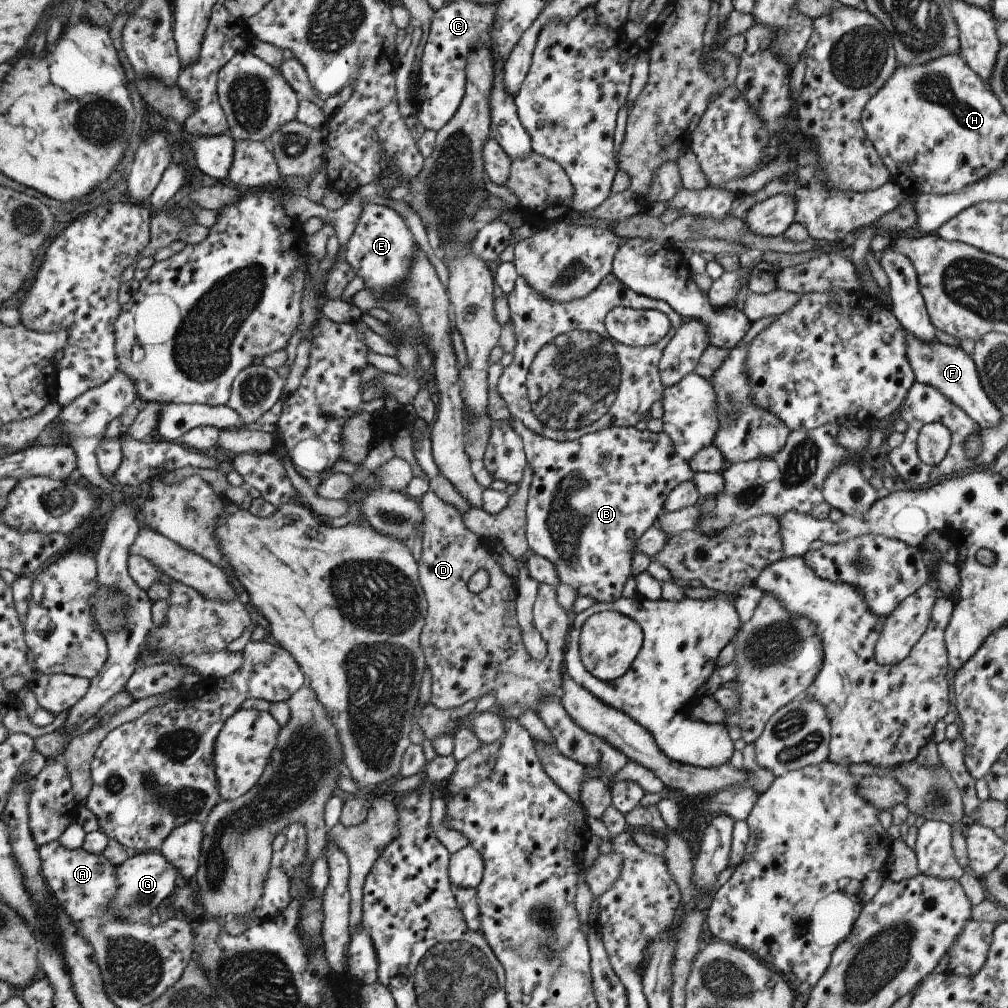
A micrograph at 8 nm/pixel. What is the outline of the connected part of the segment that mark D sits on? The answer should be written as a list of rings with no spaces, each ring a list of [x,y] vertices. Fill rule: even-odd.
[[[431,490],[423,493],[420,501],[421,512],[423,512],[423,530],[421,536],[421,556],[419,556],[419,560],[417,560],[416,565],[418,572],[418,581],[423,589],[426,607],[425,607],[425,618],[423,623],[422,632],[419,633],[419,644],[421,644],[421,648],[424,654],[425,666],[427,666],[427,670],[429,670],[429,674],[431,674],[431,691],[429,702],[438,708],[457,708],[462,704],[465,704],[467,701],[478,700],[481,698],[483,694],[487,694],[487,692],[493,692],[493,698],[495,698],[495,704],[490,708],[490,710],[499,715],[501,712],[501,708],[503,708],[503,716],[507,716],[507,718],[519,718],[525,710],[535,711],[535,708],[539,706],[539,702],[541,702],[541,698],[545,698],[545,696],[551,696],[551,694],[561,693],[561,674],[564,672],[564,660],[563,654],[565,654],[566,650],[566,639],[567,634],[569,632],[569,628],[571,625],[571,613],[565,612],[559,604],[557,604],[556,596],[556,587],[551,586],[551,584],[547,583],[539,583],[539,588],[537,588],[536,597],[534,600],[534,604],[532,606],[532,624],[535,631],[537,631],[541,635],[541,640],[546,644],[546,653],[542,660],[531,660],[529,656],[527,656],[527,652],[525,652],[525,648],[523,648],[523,643],[521,640],[521,630],[519,630],[519,626],[516,623],[516,614],[515,614],[515,598],[517,596],[516,591],[516,583],[515,581],[510,581],[503,574],[503,570],[501,570],[501,566],[499,566],[499,562],[497,560],[493,560],[491,558],[491,554],[489,554],[489,550],[484,543],[484,541],[479,540],[478,536],[475,536],[473,532],[469,532],[465,525],[463,524],[462,518],[459,517],[457,513],[457,509],[449,503],[443,502],[439,499]],[[483,570],[488,574],[488,584],[486,588],[481,590],[478,593],[471,593],[467,590],[467,580],[477,571]]]

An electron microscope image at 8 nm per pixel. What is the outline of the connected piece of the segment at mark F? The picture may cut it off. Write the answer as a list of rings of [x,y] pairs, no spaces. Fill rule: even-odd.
[[[903,330],[903,336],[905,336],[905,358],[909,362],[915,381],[939,390],[949,402],[961,408],[977,426],[995,428],[995,424],[999,424],[1002,414],[985,396],[971,355],[963,352],[959,346],[949,346],[937,340],[931,344],[919,342],[914,336],[907,334],[905,330]]]

